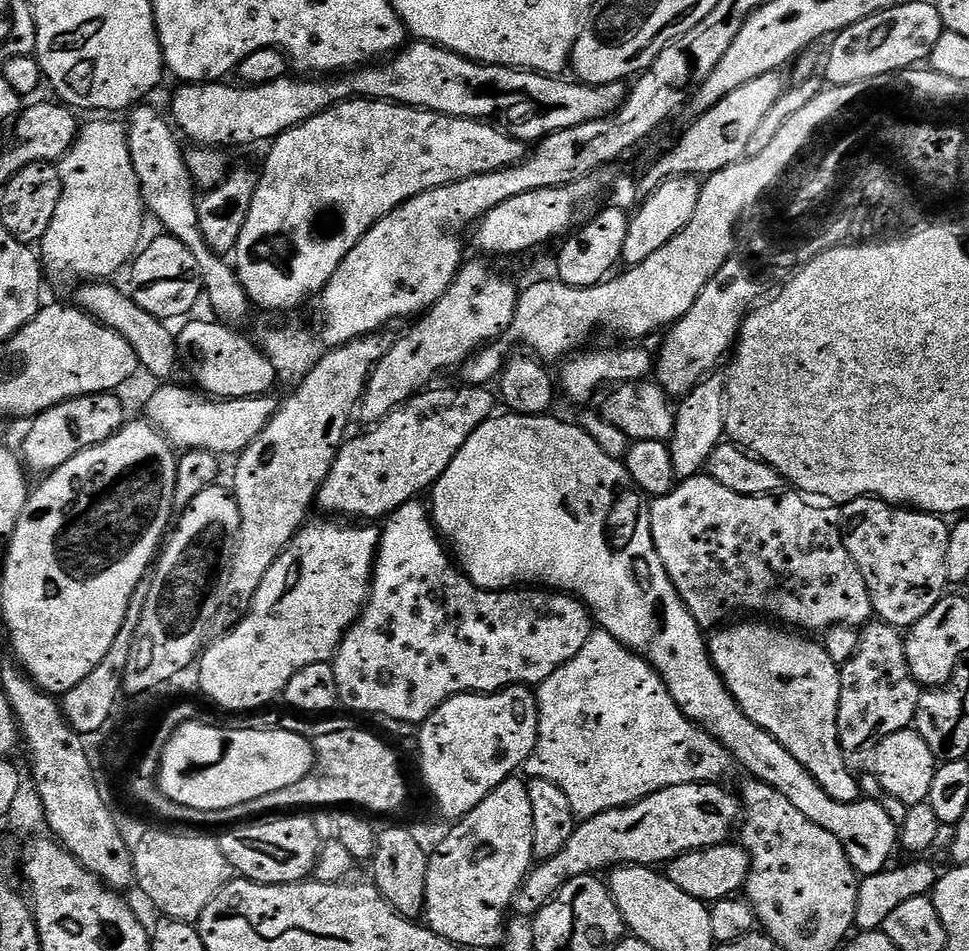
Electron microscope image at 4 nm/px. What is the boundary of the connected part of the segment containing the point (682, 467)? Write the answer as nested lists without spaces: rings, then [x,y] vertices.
[[[713,374],[703,380],[694,390],[679,401],[675,409],[676,422],[672,439],[667,441],[670,458],[674,464],[674,474],[680,480],[689,480],[705,471],[710,454],[725,439],[724,402],[726,399],[726,380],[723,375]]]

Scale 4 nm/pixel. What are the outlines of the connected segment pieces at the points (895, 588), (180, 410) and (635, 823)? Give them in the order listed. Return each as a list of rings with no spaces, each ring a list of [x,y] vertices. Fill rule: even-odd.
[[[863,496],[842,508],[844,545],[866,582],[873,613],[893,628],[913,628],[949,591],[946,574],[947,519],[931,512],[893,506],[884,500]]]
[[[164,382],[156,386],[148,400],[146,416],[152,427],[157,428],[176,450],[206,450],[221,458],[235,457],[245,452],[250,442],[262,434],[278,407],[278,400],[272,394],[237,400],[215,400],[191,387],[178,388],[175,384]]]
[[[716,782],[670,786],[633,804],[580,820],[574,834],[570,834],[570,842],[566,842],[554,858],[539,861],[524,877],[524,883],[516,892],[514,912],[527,918],[535,917],[539,908],[554,899],[566,882],[579,876],[600,874],[603,868],[611,870],[629,864],[664,866],[687,852],[703,852],[705,848],[725,843],[741,819],[742,805],[733,793],[731,796],[720,787],[724,786]]]

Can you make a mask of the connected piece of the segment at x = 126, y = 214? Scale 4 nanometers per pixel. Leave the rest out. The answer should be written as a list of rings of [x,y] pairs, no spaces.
[[[92,118],[89,124],[85,123],[76,135],[76,140],[72,143],[72,149],[58,161],[60,169],[60,181],[62,182],[62,194],[58,198],[58,210],[54,210],[54,218],[50,222],[50,230],[38,242],[38,252],[42,257],[43,267],[57,280],[60,284],[68,284],[77,276],[80,282],[104,282],[112,276],[120,267],[127,265],[129,261],[137,255],[141,247],[142,239],[140,235],[144,232],[144,216],[146,220],[146,209],[144,199],[138,186],[138,174],[134,174],[134,166],[130,162],[130,150],[128,149],[128,134],[123,123],[115,124],[112,118]]]

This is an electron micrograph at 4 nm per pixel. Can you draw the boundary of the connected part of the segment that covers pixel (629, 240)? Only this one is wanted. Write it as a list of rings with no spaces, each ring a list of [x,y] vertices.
[[[676,176],[673,180],[662,182],[658,190],[643,197],[640,209],[631,213],[626,230],[626,243],[622,245],[621,261],[631,266],[646,261],[646,258],[662,250],[684,227],[697,209],[701,181],[695,176]]]

